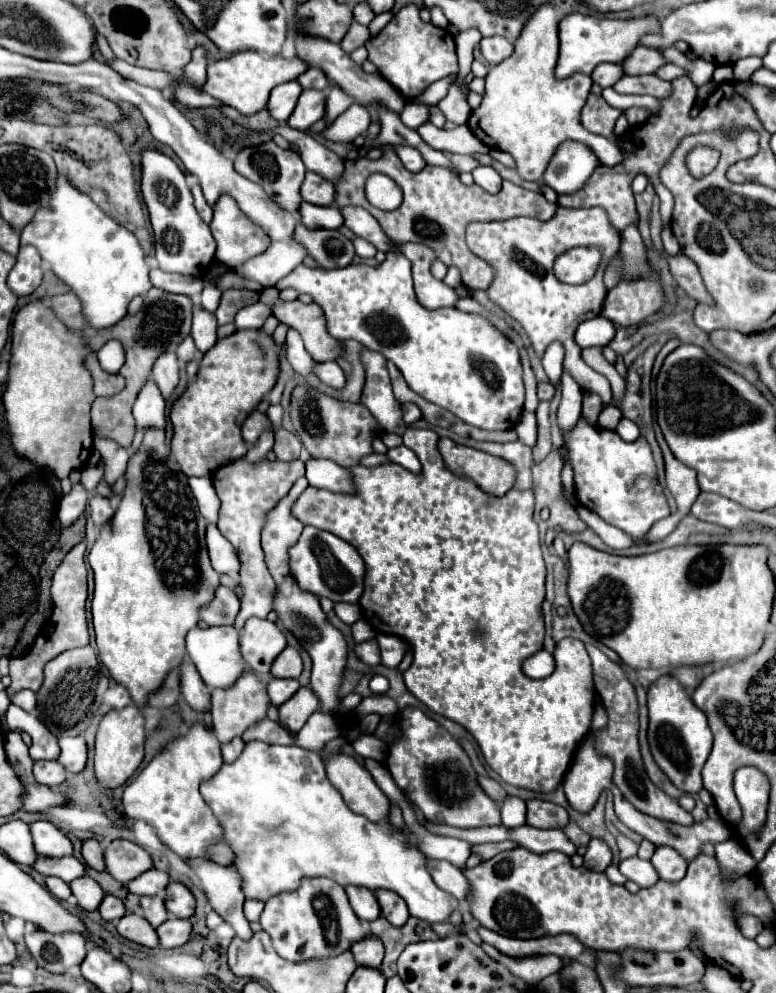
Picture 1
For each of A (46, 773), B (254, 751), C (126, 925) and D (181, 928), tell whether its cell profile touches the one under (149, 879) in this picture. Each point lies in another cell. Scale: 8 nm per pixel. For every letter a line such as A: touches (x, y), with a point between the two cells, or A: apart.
A: apart
B: apart
C: apart
D: apart

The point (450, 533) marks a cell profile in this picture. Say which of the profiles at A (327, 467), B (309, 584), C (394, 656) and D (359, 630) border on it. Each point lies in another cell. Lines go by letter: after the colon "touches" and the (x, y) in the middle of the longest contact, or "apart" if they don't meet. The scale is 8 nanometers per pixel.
A: touches (336, 492)
B: touches (349, 544)
C: touches (397, 636)
D: touches (370, 624)

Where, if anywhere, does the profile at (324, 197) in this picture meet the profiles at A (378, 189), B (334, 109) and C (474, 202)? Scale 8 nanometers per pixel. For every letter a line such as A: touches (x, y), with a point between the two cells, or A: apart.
A: apart
B: apart
C: touches (336, 193)

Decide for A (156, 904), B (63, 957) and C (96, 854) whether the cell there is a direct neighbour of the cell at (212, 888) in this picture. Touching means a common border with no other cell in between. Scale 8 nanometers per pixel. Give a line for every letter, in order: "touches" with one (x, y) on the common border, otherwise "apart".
A: apart
B: apart
C: apart

